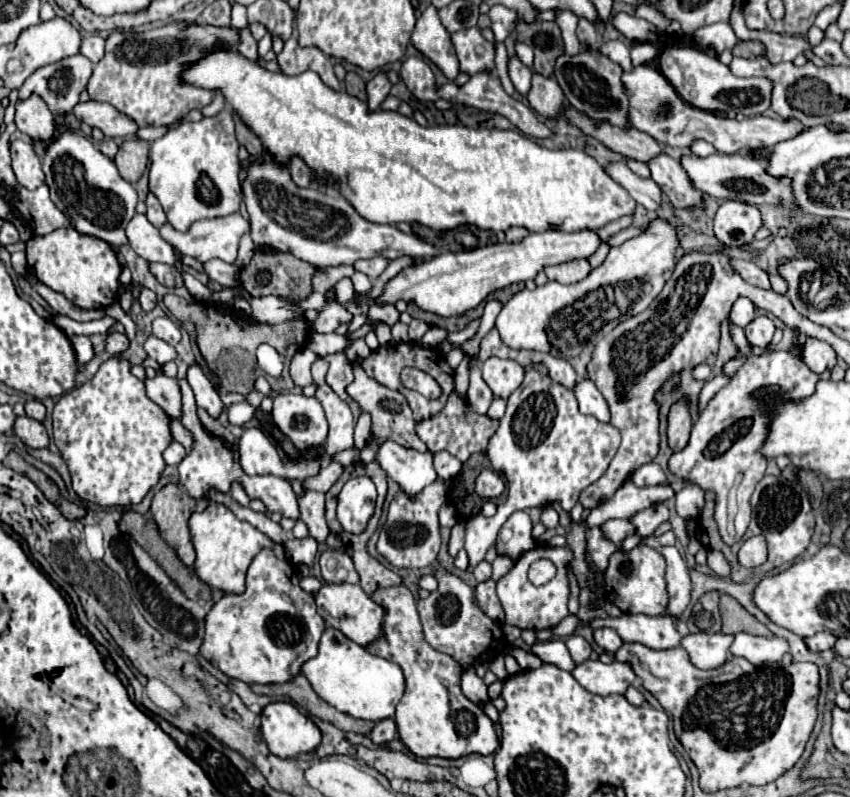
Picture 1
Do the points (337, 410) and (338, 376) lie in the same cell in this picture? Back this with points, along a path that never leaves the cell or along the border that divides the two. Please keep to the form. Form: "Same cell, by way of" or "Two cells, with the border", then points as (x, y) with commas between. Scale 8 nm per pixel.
Two cells, with the border (326, 358), (330, 365), (326, 376), (327, 383), (329, 384), (329, 387), (331, 387), (331, 389), (345, 403), (349, 404)

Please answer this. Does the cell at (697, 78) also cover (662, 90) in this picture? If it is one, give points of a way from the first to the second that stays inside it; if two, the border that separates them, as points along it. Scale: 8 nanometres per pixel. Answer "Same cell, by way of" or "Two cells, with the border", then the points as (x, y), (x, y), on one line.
Two cells, with the border (661, 73), (678, 91), (683, 101), (705, 111), (726, 115)

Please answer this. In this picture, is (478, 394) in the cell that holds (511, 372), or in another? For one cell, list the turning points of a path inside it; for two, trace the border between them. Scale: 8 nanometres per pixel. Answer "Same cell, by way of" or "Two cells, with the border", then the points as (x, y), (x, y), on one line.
Two cells, with the border (480, 364), (479, 371), (482, 374), (482, 378), (495, 394), (495, 398)

